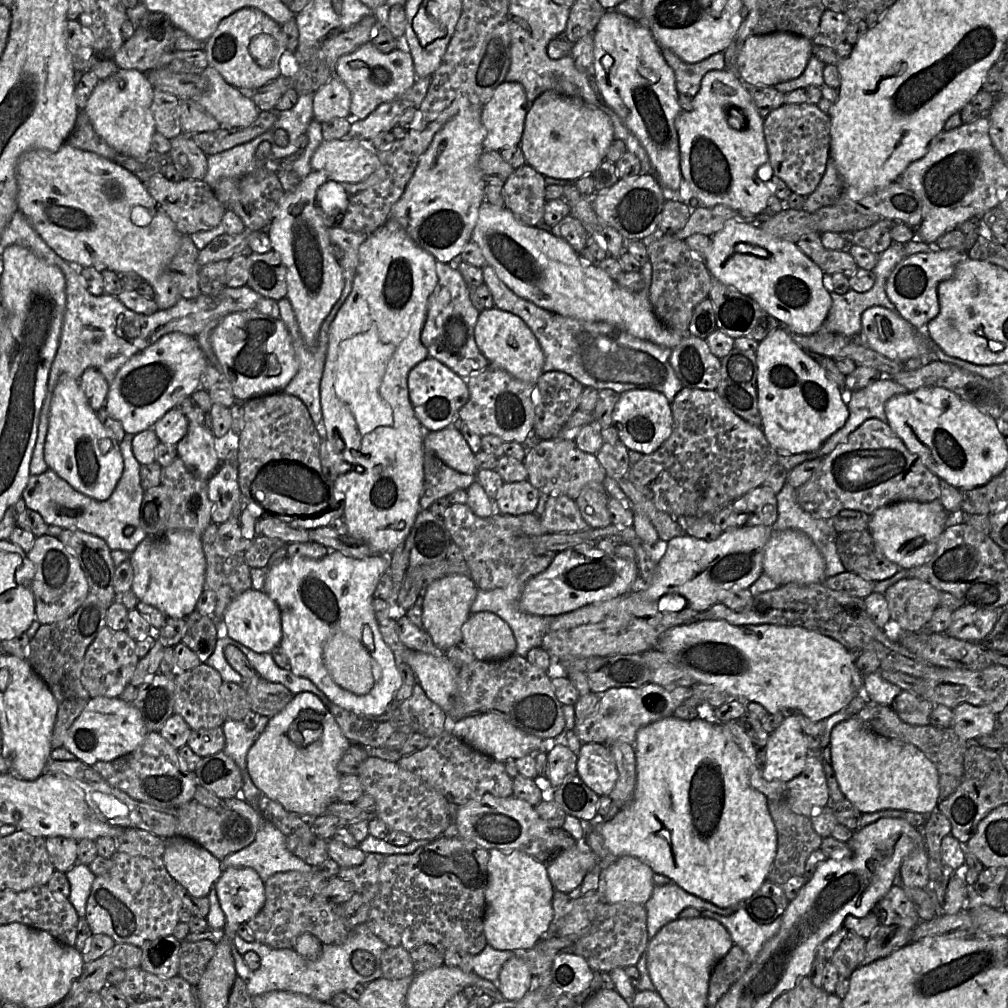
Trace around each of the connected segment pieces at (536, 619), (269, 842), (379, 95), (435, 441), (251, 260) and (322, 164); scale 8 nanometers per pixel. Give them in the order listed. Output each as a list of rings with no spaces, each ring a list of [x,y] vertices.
[[[542,555],[533,557],[525,566],[524,570],[517,575],[508,585],[492,590],[477,591],[477,596],[471,605],[470,612],[472,614],[478,612],[491,612],[505,621],[512,630],[516,648],[514,654],[526,658],[529,650],[535,647],[540,647],[542,639],[549,629],[550,624],[556,616],[539,616],[532,615],[521,610],[519,602],[525,584],[534,576],[545,571],[553,560],[553,555]]]
[[[264,820],[251,844],[221,861],[222,870],[229,867],[251,868],[264,882],[279,872],[312,871],[314,867],[287,849],[286,840],[287,837],[277,827]]]
[[[371,41],[338,58],[333,75],[350,91],[350,118],[353,119],[364,119],[379,105],[397,99],[410,89],[416,80],[412,56],[403,44],[389,53],[382,53]]]
[[[448,426],[425,432],[423,446],[452,469],[463,474],[476,474],[475,454],[459,429]]]
[[[276,251],[246,255],[246,286],[263,297],[278,301],[287,295],[287,269]]]
[[[343,138],[324,141],[314,152],[310,160],[311,169],[324,171],[330,181],[337,183],[358,183],[370,176],[377,166],[376,151],[363,146],[359,139]]]

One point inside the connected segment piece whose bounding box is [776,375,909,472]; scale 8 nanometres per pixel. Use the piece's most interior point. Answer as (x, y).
(869, 402)

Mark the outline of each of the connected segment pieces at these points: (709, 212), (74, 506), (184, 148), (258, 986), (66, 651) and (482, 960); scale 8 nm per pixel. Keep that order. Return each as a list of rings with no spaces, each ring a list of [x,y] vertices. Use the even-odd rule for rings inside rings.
[[[717,205],[712,208],[698,207],[692,213],[686,225],[678,232],[670,235],[677,240],[685,240],[693,234],[703,234],[712,237],[720,231],[727,220],[743,219],[737,211],[726,206]]]
[[[126,433],[123,440],[119,442],[124,464],[123,472],[107,500],[98,501],[76,491],[55,471],[48,469],[39,475],[30,476],[22,493],[26,507],[38,512],[49,526],[78,529],[102,538],[111,550],[133,552],[148,536],[141,527],[139,518],[144,490],[140,483],[141,464],[132,451],[133,437],[133,434]]]
[[[191,135],[174,137],[169,155],[183,179],[203,180],[207,172],[207,155],[196,145]]]
[[[366,923],[351,929],[348,939],[339,945],[322,944],[322,952],[318,959],[308,960],[298,954],[293,948],[273,949],[259,942],[245,942],[238,935],[232,949],[237,977],[242,978],[248,993],[261,996],[272,991],[288,991],[304,994],[320,1002],[329,1002],[339,992],[356,984],[367,984],[382,978],[381,956],[389,947],[375,935]],[[253,951],[260,957],[260,967],[252,971],[243,960],[246,952]]]
[[[93,594],[87,595],[76,612],[63,621],[41,624],[30,639],[26,660],[32,669],[44,680],[54,695],[58,710],[52,733],[52,749],[63,747],[66,734],[91,699],[82,684],[82,668],[88,646],[106,625],[105,607]]]
[[[487,945],[480,953],[473,956],[472,972],[490,980],[497,987],[498,976],[503,964],[510,958],[526,950],[497,950]]]

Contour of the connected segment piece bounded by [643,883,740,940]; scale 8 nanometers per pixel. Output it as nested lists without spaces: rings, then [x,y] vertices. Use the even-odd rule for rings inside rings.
[[[672,883],[655,885],[651,897],[643,906],[647,913],[647,932],[651,940],[664,925],[678,919],[679,913],[687,907],[729,916],[739,909],[740,905],[720,908]]]

